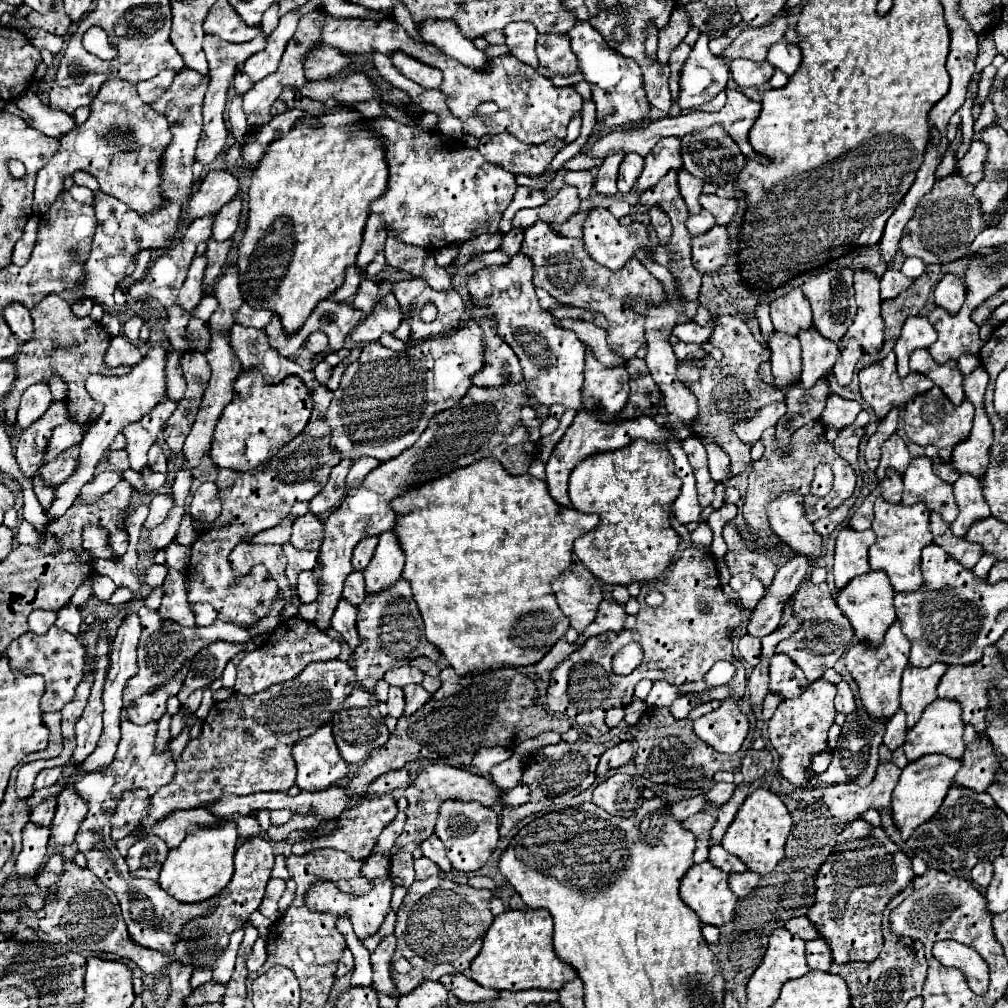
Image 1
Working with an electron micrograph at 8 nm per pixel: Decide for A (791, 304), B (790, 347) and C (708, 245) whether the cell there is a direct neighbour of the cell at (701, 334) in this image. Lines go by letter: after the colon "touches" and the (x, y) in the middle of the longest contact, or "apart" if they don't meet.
A: apart
B: apart
C: apart

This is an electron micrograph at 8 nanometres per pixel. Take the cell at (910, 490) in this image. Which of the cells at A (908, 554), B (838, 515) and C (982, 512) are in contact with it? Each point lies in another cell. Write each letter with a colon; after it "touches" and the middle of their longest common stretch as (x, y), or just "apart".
A: touches (916, 503)
B: apart
C: touches (955, 503)

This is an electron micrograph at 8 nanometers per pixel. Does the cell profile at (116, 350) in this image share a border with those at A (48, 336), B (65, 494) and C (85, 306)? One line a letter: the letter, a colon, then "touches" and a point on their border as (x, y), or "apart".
A: touches (111, 366)
B: touches (139, 362)
C: apart

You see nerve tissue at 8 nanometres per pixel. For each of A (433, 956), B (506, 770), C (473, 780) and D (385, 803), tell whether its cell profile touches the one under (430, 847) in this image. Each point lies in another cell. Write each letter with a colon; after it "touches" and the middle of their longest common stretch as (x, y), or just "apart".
A: touches (432, 861)
B: apart
C: touches (426, 839)
D: apart

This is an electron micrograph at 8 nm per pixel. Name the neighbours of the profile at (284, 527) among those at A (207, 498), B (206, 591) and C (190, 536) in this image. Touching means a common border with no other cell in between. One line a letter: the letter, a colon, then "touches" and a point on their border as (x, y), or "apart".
A: apart
B: touches (270, 527)
C: apart

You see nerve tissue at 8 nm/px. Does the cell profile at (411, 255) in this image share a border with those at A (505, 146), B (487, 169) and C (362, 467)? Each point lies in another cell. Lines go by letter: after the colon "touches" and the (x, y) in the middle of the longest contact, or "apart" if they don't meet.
A: apart
B: touches (409, 243)
C: apart

